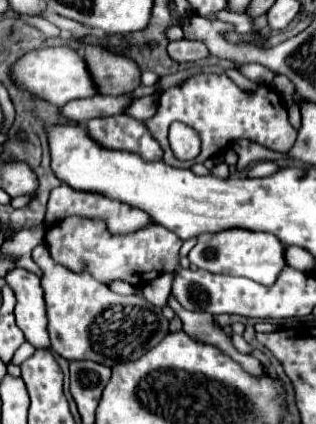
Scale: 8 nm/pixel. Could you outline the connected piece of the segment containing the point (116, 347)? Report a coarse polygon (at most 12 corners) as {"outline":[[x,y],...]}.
{"outline":[[32,251],[52,349],[112,365],[168,333],[162,309]]}

